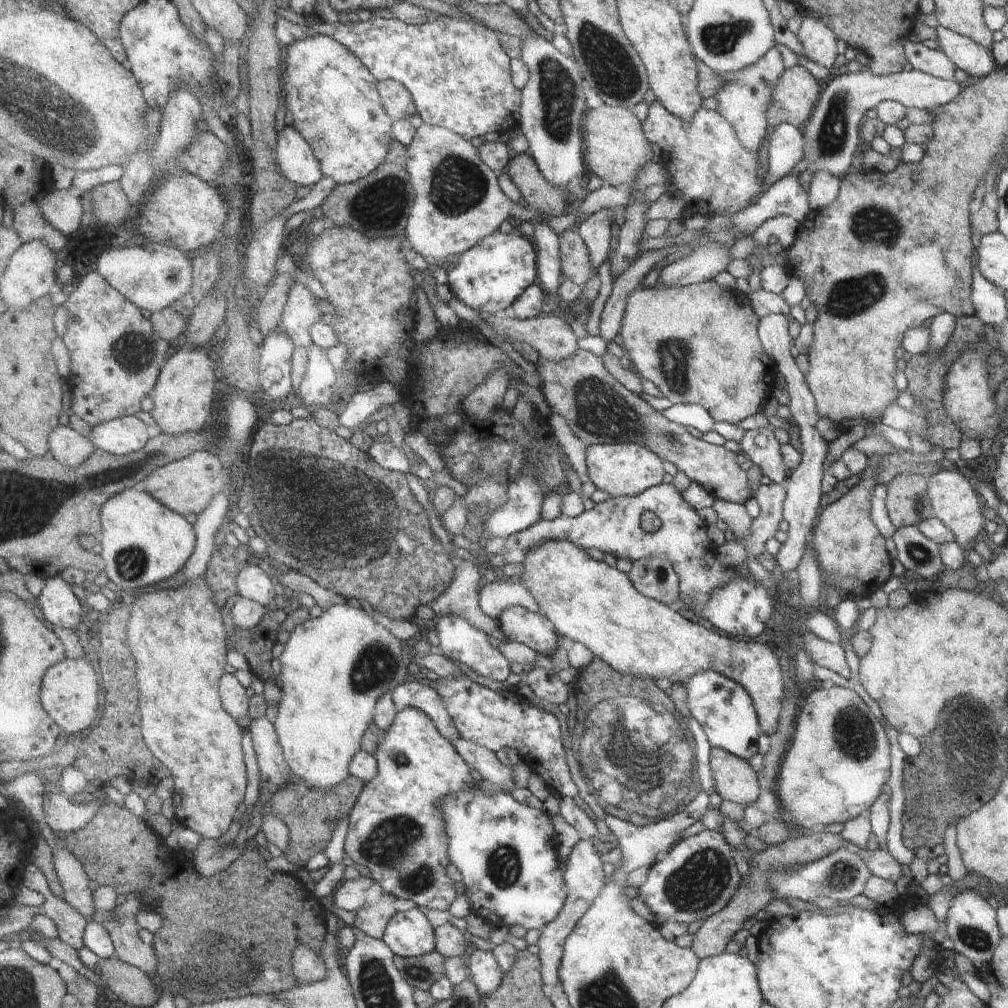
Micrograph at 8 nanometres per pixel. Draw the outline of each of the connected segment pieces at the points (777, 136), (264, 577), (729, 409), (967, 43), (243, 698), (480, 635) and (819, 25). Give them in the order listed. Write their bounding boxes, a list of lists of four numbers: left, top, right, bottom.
[[760,123,802,194],[238,565,276,607],[621,279,778,425],[936,25,996,80],[220,670,250,723],[434,616,512,682],[797,16,837,69]]

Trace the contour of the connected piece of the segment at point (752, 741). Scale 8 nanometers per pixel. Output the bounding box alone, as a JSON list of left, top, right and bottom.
[686,670,760,761]

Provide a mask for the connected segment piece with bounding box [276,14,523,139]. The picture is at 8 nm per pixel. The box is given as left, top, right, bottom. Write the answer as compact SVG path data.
M444 16L426 22L410 25L399 19L386 20L372 17L367 22L349 22L347 24L326 24L304 22L292 24L282 18L277 26L277 36L284 47L291 46L296 40L306 40L318 34L326 34L349 47L373 71L379 81L398 80L404 82L418 104L418 114L426 124L442 126L464 136L466 139L506 138L516 129L520 129L523 118L523 90L513 80L513 59L498 38L498 31L485 26L478 20Z

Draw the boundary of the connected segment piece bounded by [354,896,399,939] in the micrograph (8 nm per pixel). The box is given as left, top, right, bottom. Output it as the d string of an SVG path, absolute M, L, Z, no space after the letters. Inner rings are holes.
M389 896L377 905L367 905L357 914L354 926L374 939L384 939L392 918L399 914L396 910L396 897Z

